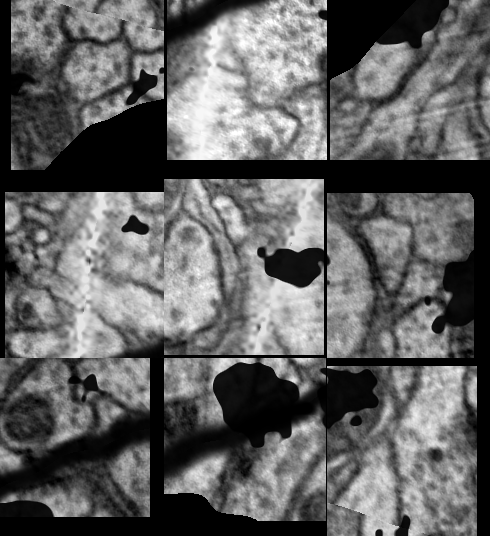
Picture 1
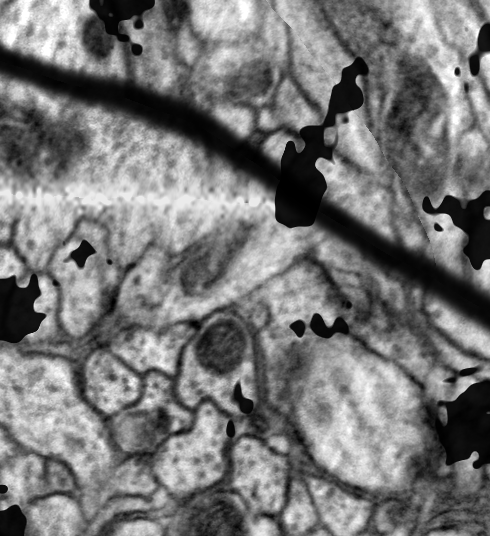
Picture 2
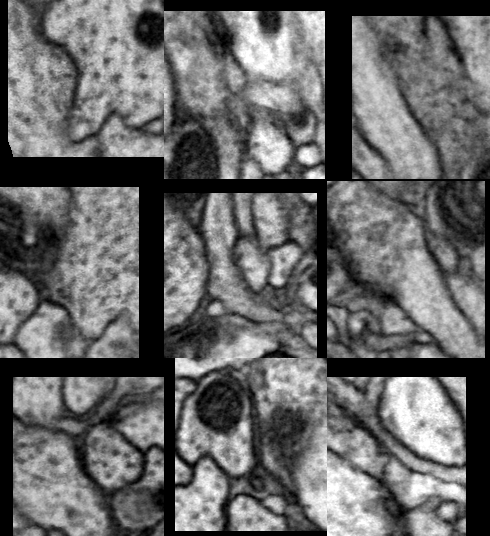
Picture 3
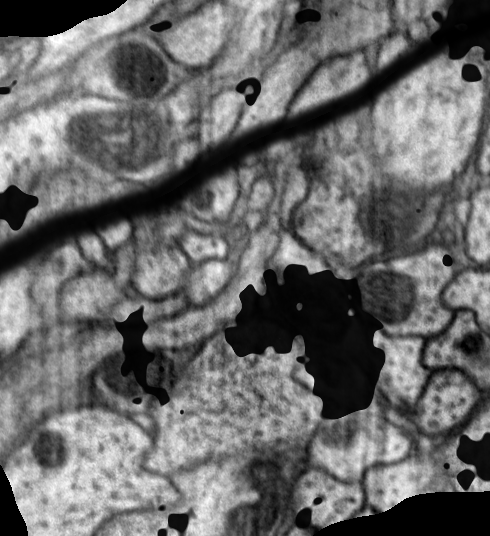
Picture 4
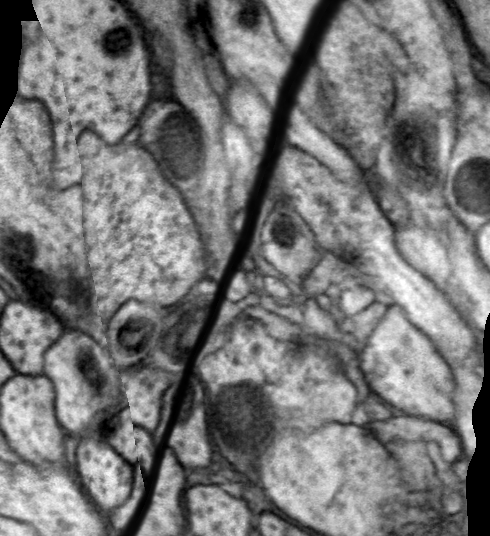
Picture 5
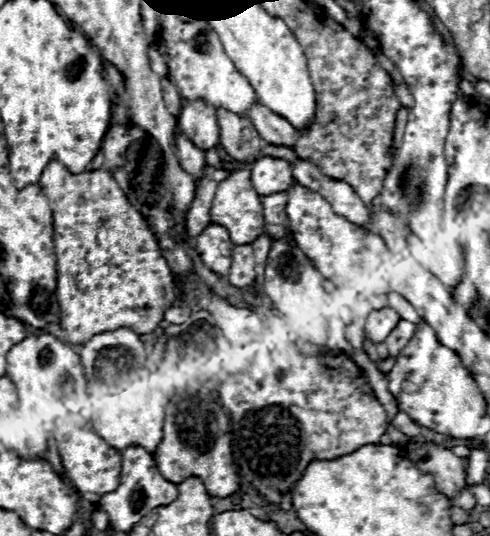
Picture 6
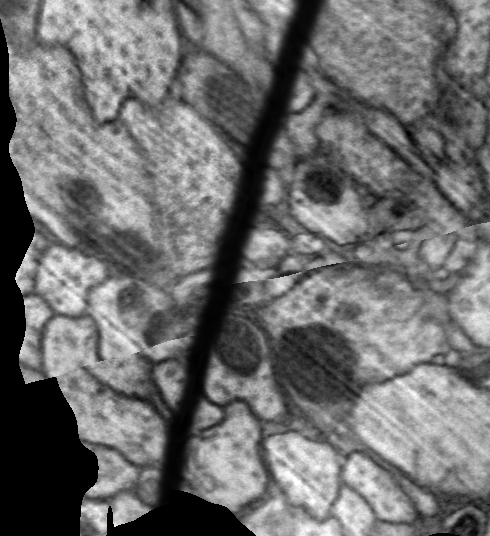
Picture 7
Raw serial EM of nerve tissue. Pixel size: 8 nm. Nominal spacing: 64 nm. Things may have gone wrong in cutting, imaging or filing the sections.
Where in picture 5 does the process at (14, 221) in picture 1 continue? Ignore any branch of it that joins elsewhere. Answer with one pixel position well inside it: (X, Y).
(359, 298)

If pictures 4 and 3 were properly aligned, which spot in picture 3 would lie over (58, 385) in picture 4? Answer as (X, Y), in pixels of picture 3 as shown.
(196, 85)

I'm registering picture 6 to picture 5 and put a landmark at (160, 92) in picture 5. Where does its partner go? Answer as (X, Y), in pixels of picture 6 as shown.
(120, 120)

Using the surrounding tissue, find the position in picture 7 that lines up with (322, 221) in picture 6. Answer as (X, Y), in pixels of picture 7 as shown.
(357, 143)

